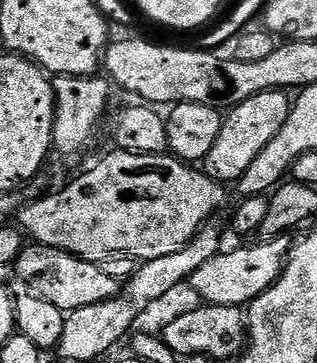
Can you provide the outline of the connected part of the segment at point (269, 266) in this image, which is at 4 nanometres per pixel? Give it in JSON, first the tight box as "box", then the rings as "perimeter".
{"box":[188,236,292,306],"perimeter":[[[289,236],[259,240],[259,245],[246,245],[243,249],[234,249],[231,253],[219,252],[218,256],[208,259],[204,267],[194,272],[188,282],[202,296],[203,302],[211,305],[249,306],[251,301],[260,296],[268,287],[278,282],[282,269],[286,265],[287,254],[292,248]]]}

